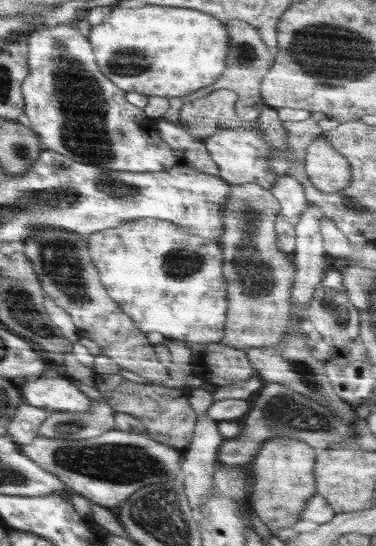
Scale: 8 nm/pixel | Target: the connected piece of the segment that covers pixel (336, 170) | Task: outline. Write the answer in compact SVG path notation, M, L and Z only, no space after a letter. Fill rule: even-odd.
M322 132L307 146L305 171L316 189L338 192L350 184L350 163L344 155L328 146L326 138Z

